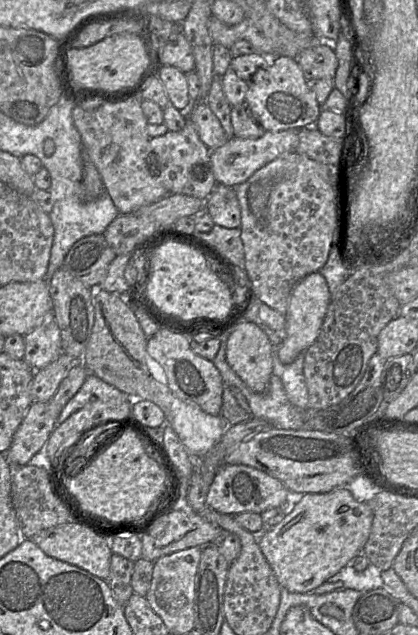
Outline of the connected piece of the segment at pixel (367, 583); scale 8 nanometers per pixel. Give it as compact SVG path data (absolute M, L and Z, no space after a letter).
M355 558L351 559L337 574L327 581L329 583L341 581L345 589L354 589L359 592L368 592L384 586L381 577L382 571L379 568L370 563L364 571L358 572L353 567L354 562Z

